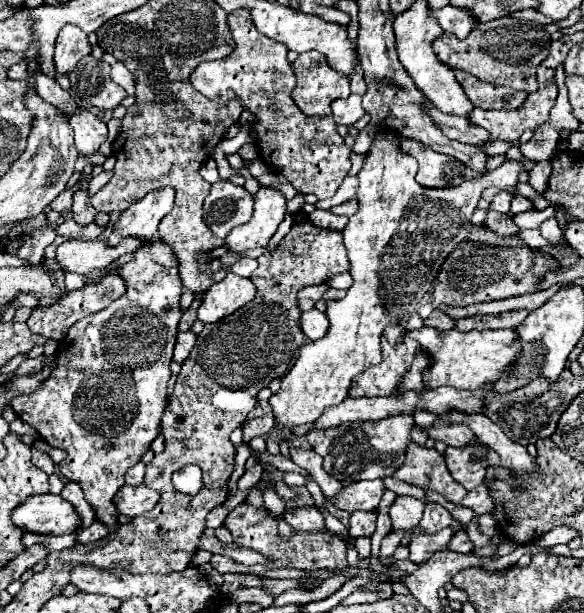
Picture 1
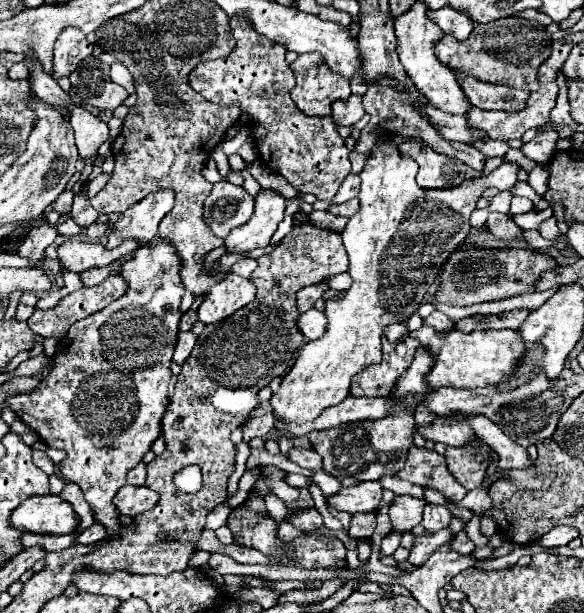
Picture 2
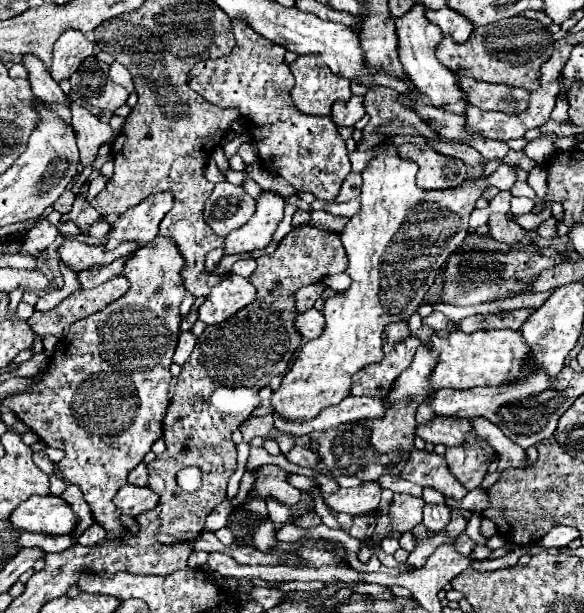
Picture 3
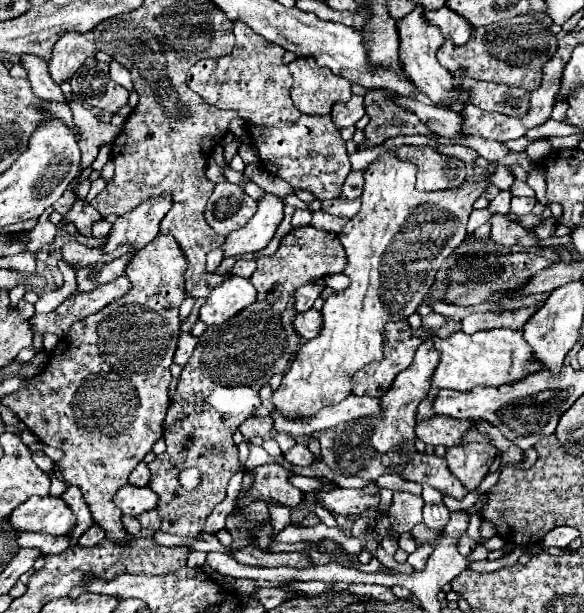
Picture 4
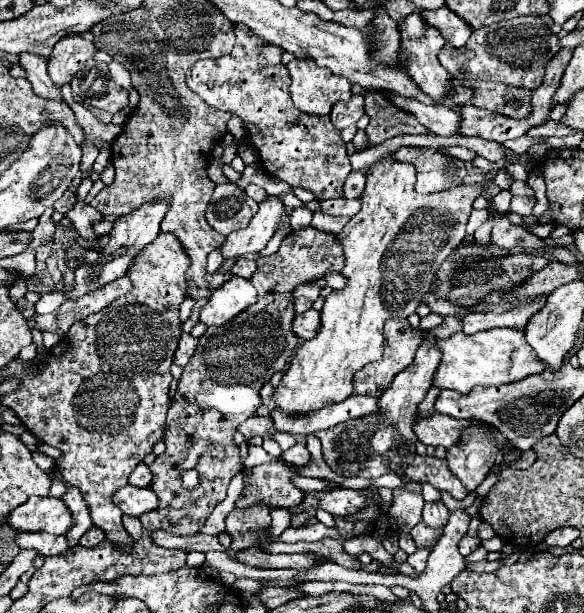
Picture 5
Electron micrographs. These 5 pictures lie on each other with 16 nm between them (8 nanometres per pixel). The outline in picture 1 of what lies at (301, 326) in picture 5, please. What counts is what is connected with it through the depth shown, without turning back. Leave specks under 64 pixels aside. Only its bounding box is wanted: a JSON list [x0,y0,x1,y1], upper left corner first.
[300,308,328,340]

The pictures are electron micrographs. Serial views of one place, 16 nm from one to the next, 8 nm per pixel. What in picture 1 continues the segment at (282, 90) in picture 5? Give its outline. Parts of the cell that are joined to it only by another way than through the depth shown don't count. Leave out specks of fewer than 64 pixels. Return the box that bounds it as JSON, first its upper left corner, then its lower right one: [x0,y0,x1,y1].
[192,12,350,200]

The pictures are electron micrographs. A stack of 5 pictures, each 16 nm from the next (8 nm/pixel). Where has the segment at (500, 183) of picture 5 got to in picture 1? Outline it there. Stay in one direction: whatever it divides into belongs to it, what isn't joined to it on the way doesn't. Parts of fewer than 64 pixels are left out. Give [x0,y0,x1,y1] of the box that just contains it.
[270,132,528,436]

